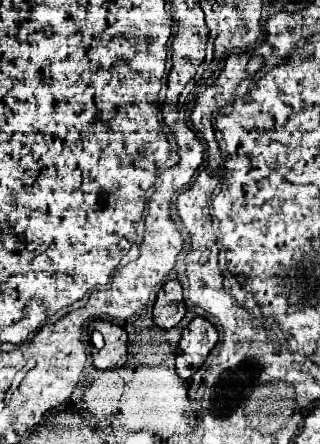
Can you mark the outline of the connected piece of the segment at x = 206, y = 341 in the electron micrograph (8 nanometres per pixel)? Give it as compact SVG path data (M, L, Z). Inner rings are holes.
M193 318L189 326L183 328L179 346L177 346L177 374L181 378L191 378L201 364L205 362L207 354L217 342L217 330L205 318Z

